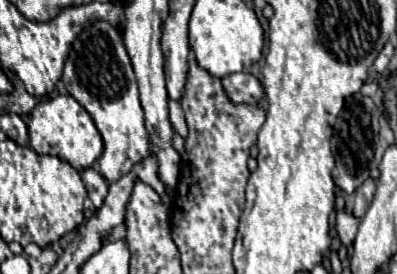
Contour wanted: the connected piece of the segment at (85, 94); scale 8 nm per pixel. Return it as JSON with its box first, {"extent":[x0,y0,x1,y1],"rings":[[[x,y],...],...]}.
{"extent":[61,19,151,183],"rings":[[[101,19],[85,27],[73,41],[61,81],[65,89],[91,115],[95,127],[103,137],[99,173],[109,183],[127,175],[133,165],[147,159],[151,151],[149,151],[149,137],[143,125],[143,109],[139,105],[137,81],[117,27]]]}

